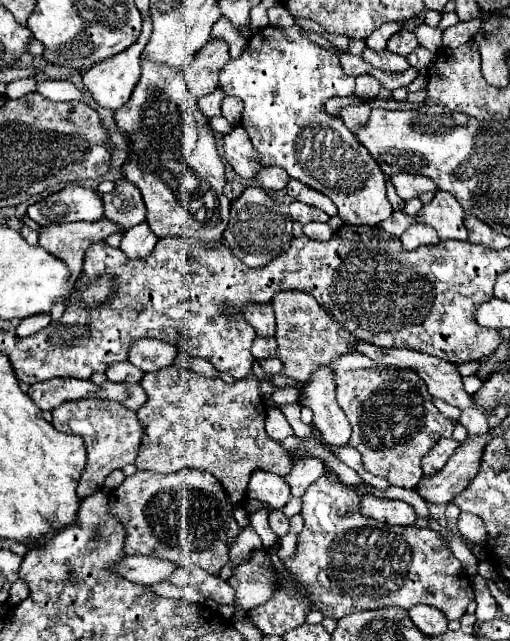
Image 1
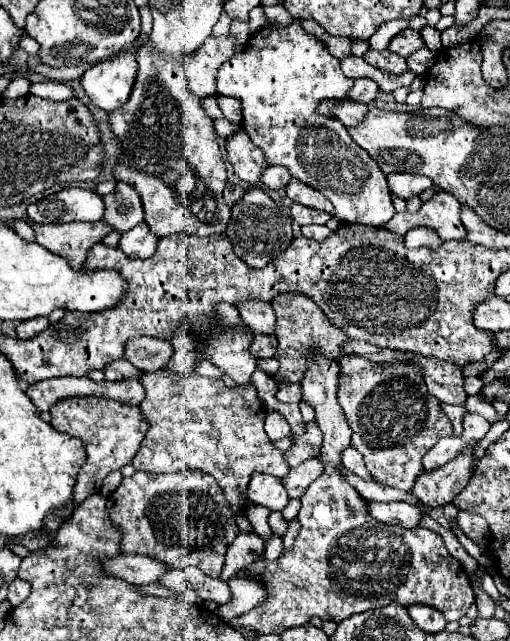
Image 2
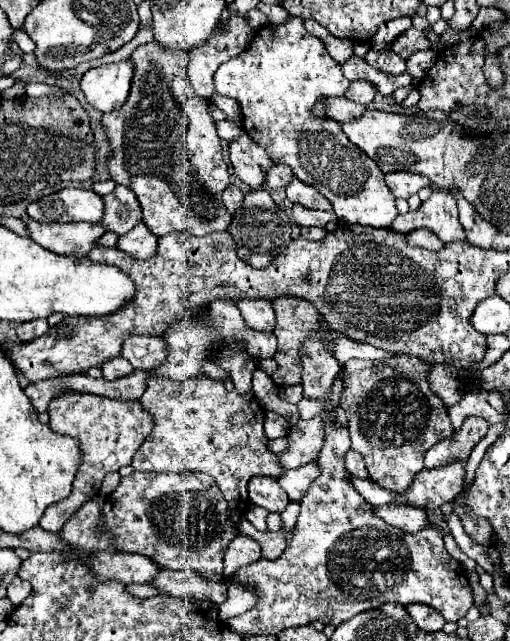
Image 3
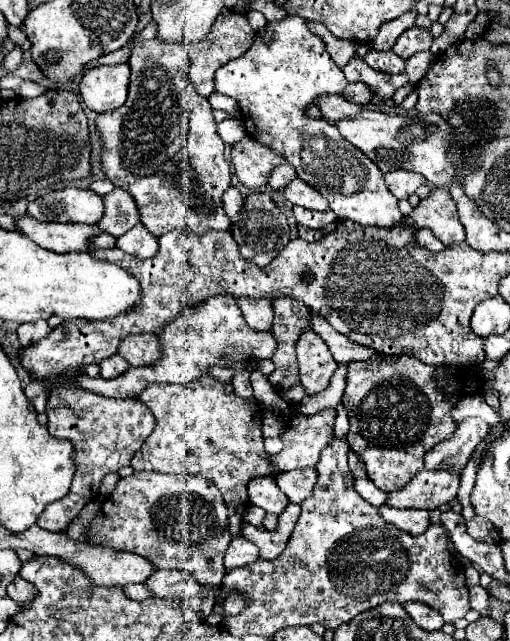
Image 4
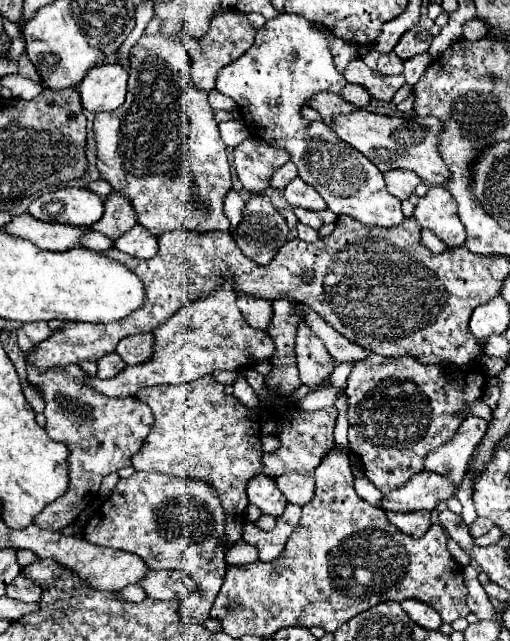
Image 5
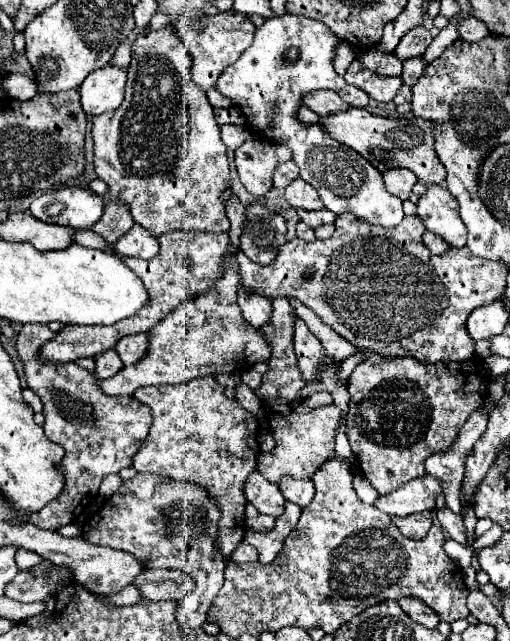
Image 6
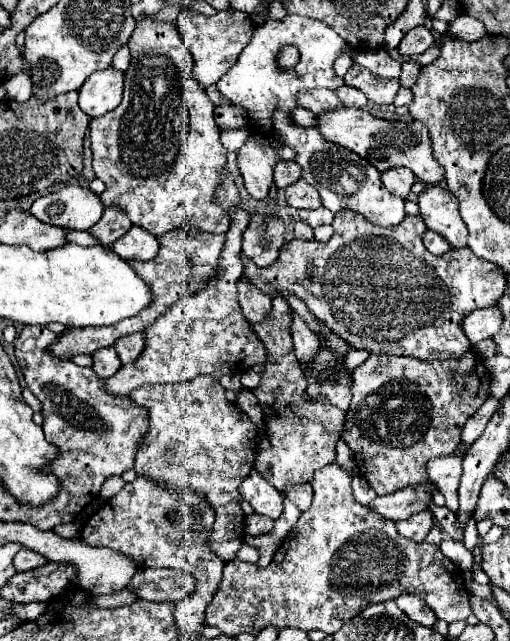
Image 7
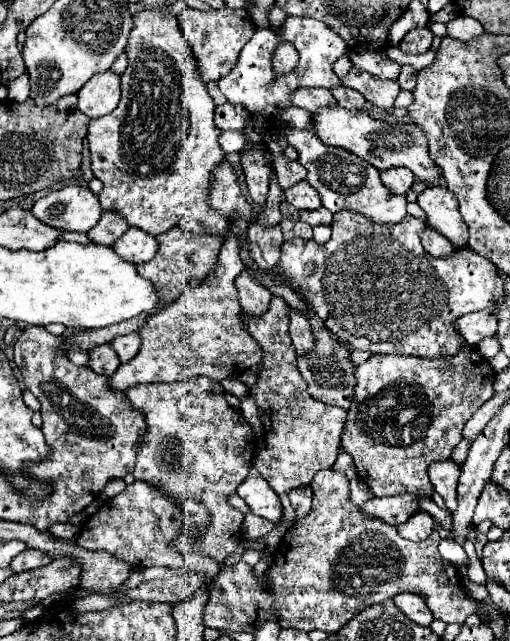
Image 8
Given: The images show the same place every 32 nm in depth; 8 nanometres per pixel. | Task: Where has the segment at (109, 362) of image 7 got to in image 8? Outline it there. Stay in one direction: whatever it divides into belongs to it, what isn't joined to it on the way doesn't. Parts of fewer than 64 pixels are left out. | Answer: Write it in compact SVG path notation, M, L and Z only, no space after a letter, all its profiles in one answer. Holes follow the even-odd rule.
M110 346L94 348L94 352L88 356L90 356L90 368L94 368L94 372L100 376L112 376L120 366L120 360Z

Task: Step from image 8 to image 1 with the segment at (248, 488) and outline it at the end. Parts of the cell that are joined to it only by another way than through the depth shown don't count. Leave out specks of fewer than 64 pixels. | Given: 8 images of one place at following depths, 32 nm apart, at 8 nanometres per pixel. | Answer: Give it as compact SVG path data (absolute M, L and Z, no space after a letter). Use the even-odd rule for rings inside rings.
M256 470L252 474L246 494L248 494L248 498L262 500L276 510L282 510L284 504L290 500L288 482L282 476L276 476L272 472L264 472L264 470Z

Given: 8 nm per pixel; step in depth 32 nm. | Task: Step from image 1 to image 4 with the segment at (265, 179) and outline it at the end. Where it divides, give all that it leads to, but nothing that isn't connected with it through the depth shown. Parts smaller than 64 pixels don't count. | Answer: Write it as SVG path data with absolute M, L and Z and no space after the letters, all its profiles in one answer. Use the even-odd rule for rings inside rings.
M280 164L280 166L276 166L276 168L270 172L270 176L268 176L268 186L270 186L272 190L280 190L280 188L286 188L294 178L296 178L294 168L292 168L290 164Z

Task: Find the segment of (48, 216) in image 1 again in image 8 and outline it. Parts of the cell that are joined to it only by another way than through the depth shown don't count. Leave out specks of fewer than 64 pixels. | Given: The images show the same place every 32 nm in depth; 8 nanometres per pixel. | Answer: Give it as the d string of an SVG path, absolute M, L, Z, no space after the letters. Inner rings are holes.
M66 186L34 202L32 214L54 228L88 232L102 216L98 196L90 188Z

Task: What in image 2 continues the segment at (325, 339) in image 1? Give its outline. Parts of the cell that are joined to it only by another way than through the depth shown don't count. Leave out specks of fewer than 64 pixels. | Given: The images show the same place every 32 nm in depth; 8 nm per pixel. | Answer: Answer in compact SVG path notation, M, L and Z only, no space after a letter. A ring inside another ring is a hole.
M278 294L272 300L274 312L276 312L276 338L278 338L278 352L276 358L280 360L280 370L276 374L278 380L288 382L300 382L304 380L304 374L308 370L308 360L314 352L322 352L324 358L336 360L342 354L342 344L348 338L348 334L334 326L328 316L318 308L318 304L312 302L312 298L304 294Z

